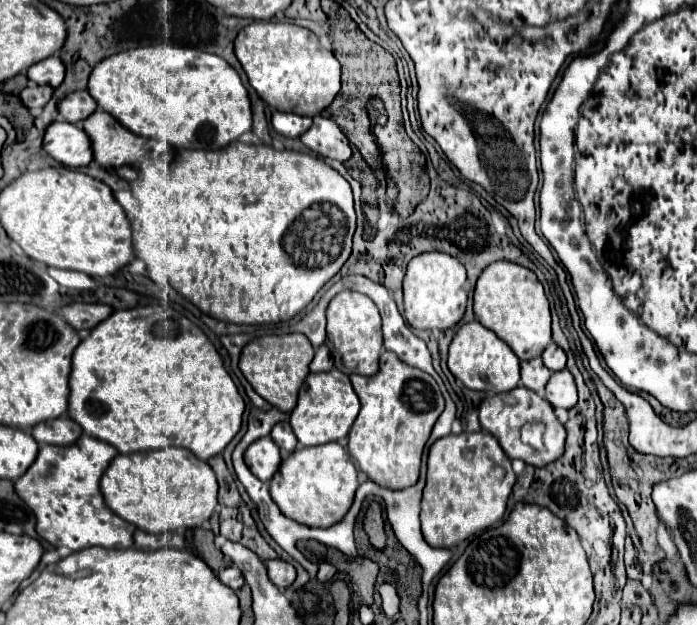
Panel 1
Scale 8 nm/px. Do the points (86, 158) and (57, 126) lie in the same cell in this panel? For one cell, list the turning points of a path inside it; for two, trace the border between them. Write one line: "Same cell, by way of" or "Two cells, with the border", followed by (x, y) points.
Same cell, by way of (65, 156)

